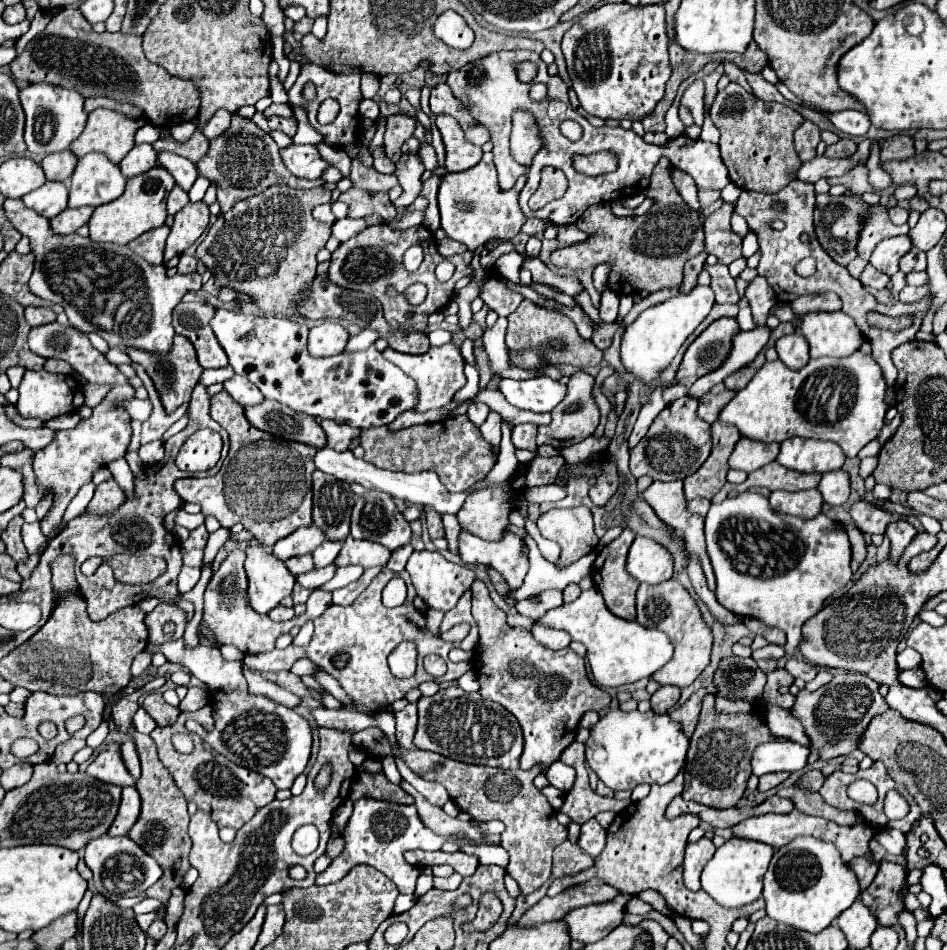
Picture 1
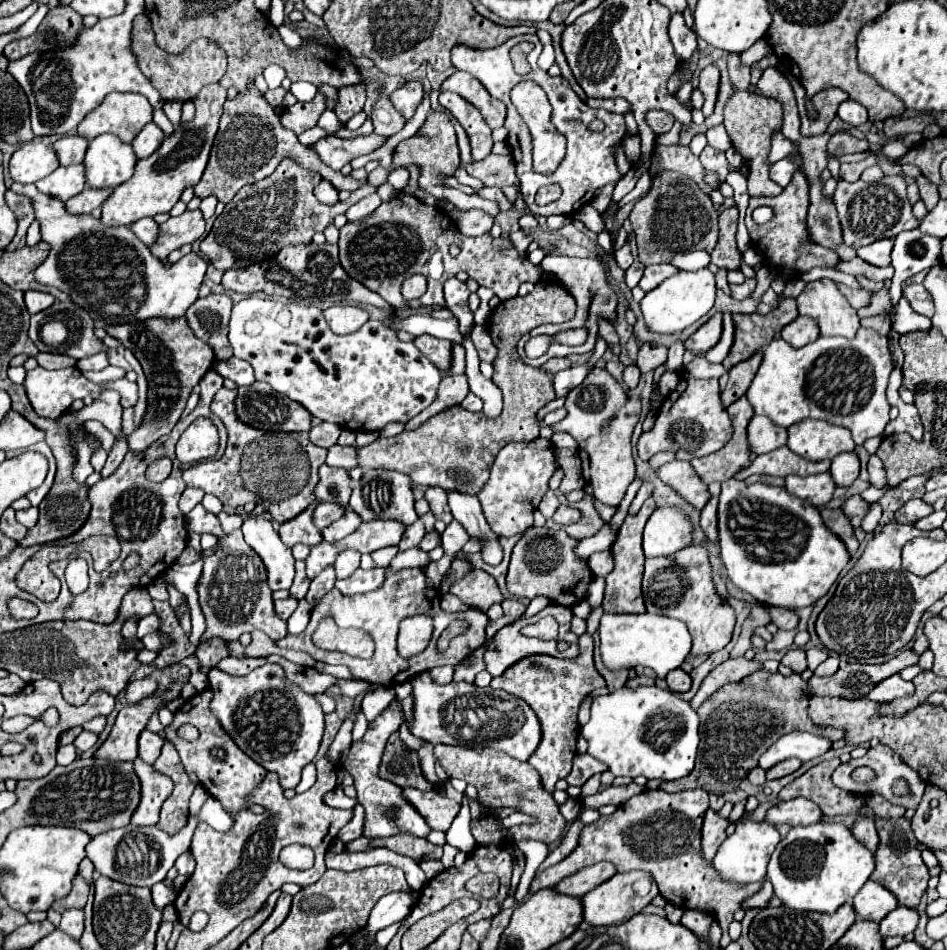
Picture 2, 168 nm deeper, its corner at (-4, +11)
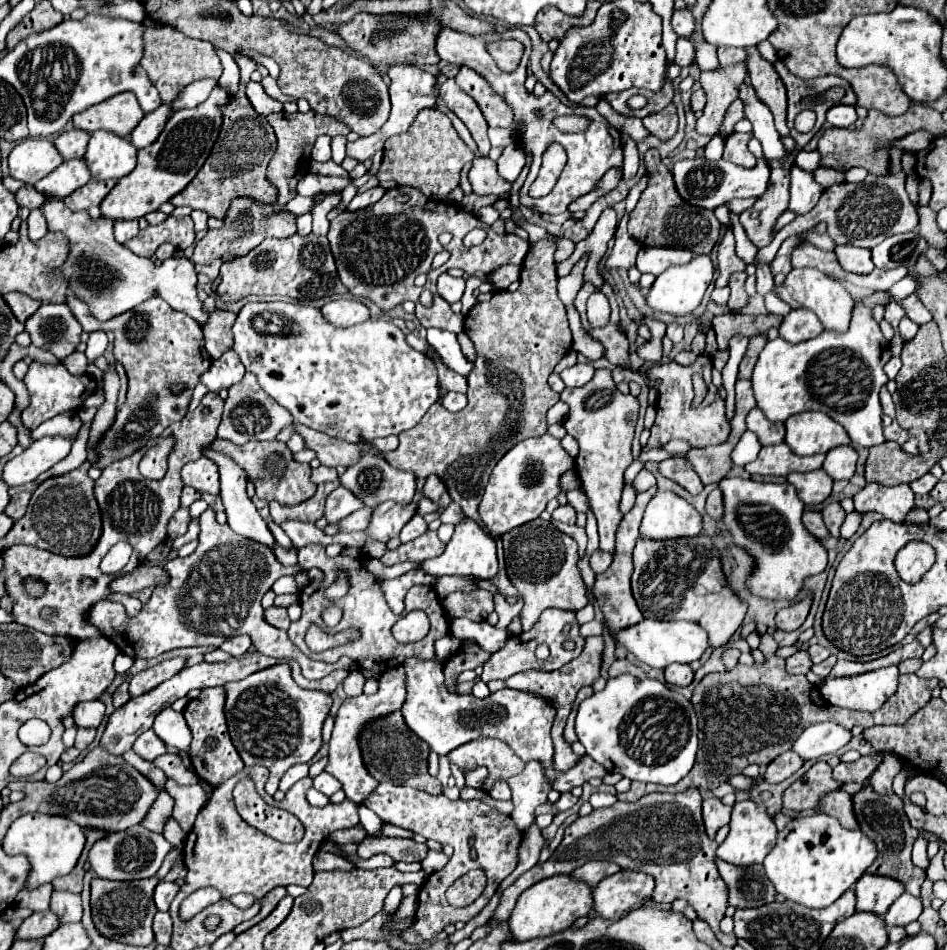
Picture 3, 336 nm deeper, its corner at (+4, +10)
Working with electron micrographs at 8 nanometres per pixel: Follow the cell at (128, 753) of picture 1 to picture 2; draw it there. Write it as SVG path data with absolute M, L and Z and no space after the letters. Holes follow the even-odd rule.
M143 731L139 735L139 757L145 761L145 763L153 763L159 753L161 753L161 747L163 747L163 739L151 731Z

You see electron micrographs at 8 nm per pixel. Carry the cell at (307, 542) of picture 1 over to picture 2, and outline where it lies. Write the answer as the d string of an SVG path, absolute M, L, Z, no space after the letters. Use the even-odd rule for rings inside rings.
M321 503L321 505L317 505L317 509L313 513L313 523L321 531L327 525L331 525L333 521L337 521L343 513L345 513L345 509L339 507L339 505L335 505L335 503Z

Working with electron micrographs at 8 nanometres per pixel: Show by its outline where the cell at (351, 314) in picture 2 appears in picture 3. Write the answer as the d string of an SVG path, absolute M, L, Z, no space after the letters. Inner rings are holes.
M357 298L333 300L333 302L325 304L321 308L321 312L333 326L343 326L343 328L369 320L369 308Z

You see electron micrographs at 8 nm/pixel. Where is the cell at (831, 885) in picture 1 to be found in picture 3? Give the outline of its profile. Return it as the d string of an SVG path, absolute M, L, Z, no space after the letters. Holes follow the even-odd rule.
M811 814L811 816L791 820L779 832L777 844L767 854L763 866L777 894L781 894L783 898L791 902L803 904L807 908L825 908L825 906L831 906L843 892L847 892L865 874L865 870L875 862L875 858L877 858L877 846L861 830L845 830L835 818L827 814Z

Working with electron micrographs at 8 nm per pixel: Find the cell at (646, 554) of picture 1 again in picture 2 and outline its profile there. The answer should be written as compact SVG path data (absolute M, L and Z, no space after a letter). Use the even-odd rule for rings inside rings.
M675 507L655 509L643 531L645 557L667 557L691 545L691 527Z

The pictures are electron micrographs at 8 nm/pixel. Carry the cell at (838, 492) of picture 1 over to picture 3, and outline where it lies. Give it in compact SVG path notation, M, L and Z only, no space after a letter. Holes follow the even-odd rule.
M845 444L827 452L823 468L833 480L849 480L855 474L855 462L857 462L855 448L851 444Z

